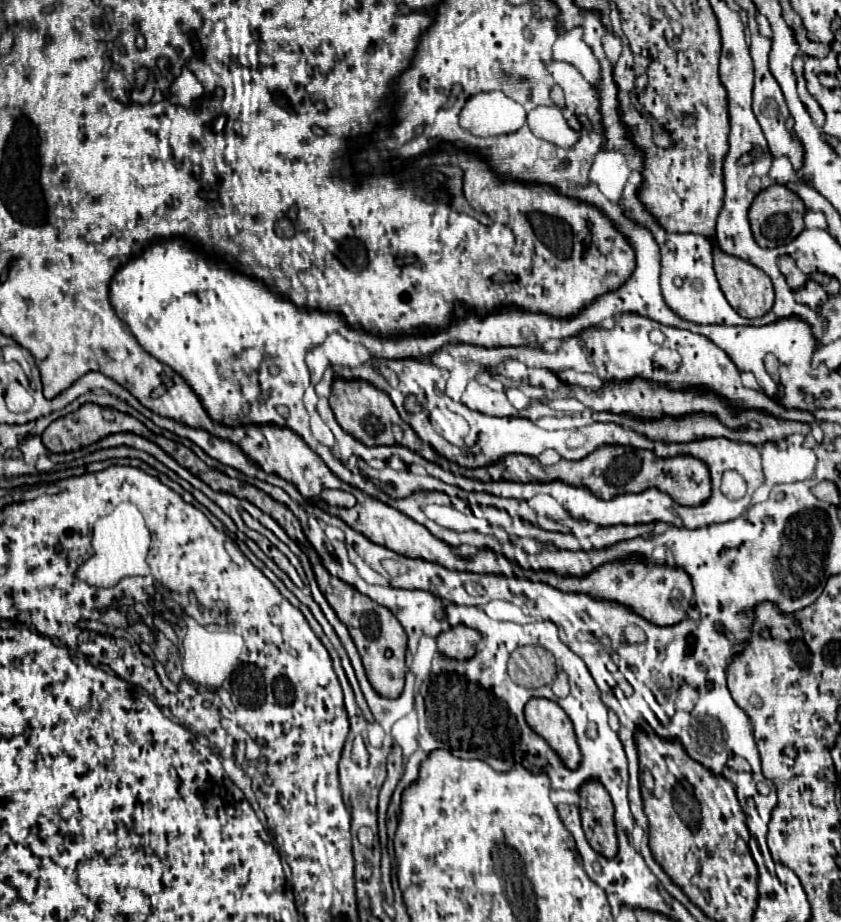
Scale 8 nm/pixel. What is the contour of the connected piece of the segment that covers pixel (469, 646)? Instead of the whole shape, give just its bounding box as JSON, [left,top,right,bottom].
[437,625,481,661]

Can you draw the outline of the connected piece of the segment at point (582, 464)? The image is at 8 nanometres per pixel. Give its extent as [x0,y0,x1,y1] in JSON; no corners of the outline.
[539,445,711,507]

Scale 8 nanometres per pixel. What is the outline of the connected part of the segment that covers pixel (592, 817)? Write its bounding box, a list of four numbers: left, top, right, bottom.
[579,781,619,857]

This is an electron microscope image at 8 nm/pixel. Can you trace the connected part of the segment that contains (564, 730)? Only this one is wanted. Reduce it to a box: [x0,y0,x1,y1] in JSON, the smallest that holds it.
[525,699,581,769]

